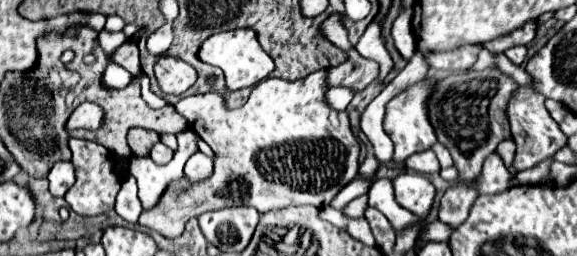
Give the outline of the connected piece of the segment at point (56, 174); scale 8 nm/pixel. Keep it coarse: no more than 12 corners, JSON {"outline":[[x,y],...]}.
{"outline":[[57,161],[49,171],[49,191],[63,197],[75,183],[71,161]]}

